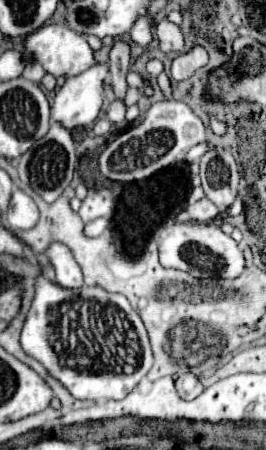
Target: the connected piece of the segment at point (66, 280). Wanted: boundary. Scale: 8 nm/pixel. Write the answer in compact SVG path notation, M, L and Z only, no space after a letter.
M51 242L47 246L47 258L55 268L55 278L65 288L81 288L83 286L83 274L79 264L75 262L71 250L61 242Z

